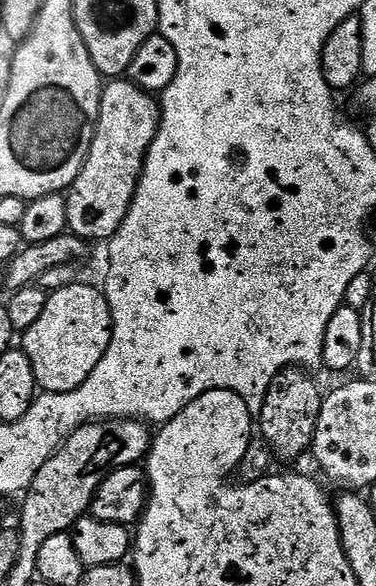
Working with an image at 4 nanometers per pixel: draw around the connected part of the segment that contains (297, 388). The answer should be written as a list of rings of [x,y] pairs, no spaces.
[[[298,365],[286,367],[273,381],[267,390],[267,396],[263,398],[263,407],[257,413],[257,427],[263,430],[262,442],[275,452],[280,460],[299,459],[303,454],[307,455],[309,448],[314,441],[314,433],[317,429],[317,421],[321,413],[324,392],[319,392],[319,383],[314,379],[310,370],[304,369]]]

